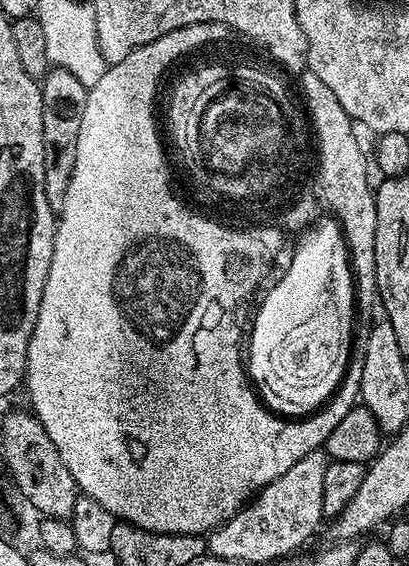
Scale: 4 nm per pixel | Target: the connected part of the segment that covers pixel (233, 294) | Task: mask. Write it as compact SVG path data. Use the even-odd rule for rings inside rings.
M190 27L190 31L172 29L172 33L156 37L155 42L148 41L150 47L140 45L140 49L128 53L124 61L109 64L104 77L100 77L100 81L96 81L96 85L87 90L84 121L80 121L80 141L76 141L76 169L72 169L72 181L68 181L64 205L56 215L52 265L48 265L48 281L44 281L40 313L36 313L36 325L28 341L24 391L26 387L30 403L34 406L30 406L32 414L43 426L44 432L48 433L48 437L52 437L52 445L56 445L56 453L64 469L68 469L79 492L102 505L108 513L114 515L115 520L131 523L134 527L152 533L205 536L233 517L263 487L276 481L280 473L288 473L288 469L292 469L300 457L308 457L308 453L325 448L332 429L359 402L360 373L364 373L364 348L368 345L368 333L372 326L371 320L357 320L349 363L342 382L313 414L285 418L267 409L256 394L244 366L242 322L250 307L246 302L246 295L250 295L248 277L258 272L258 247L254 247L246 235L234 235L230 231L222 231L222 227L214 227L214 223L202 223L202 219L186 215L186 211L182 211L182 207L170 199L170 191L166 191L166 179L162 179L162 155L158 155L158 143L154 143L154 127L150 127L150 91L154 91L154 79L158 79L158 71L162 71L162 67L166 67L166 63L170 63L178 51L201 45L202 39L219 39L218 33L218 27Z

